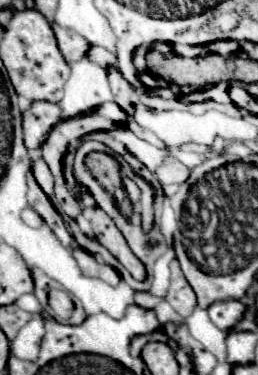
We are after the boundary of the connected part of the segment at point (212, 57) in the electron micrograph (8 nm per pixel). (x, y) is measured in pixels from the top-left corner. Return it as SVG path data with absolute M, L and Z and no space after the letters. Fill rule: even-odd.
M150 51L146 55L146 63L156 77L164 77L174 85L206 87L234 79L230 61L218 53L208 53L206 57L192 57L192 59L180 55L164 59L162 53Z

